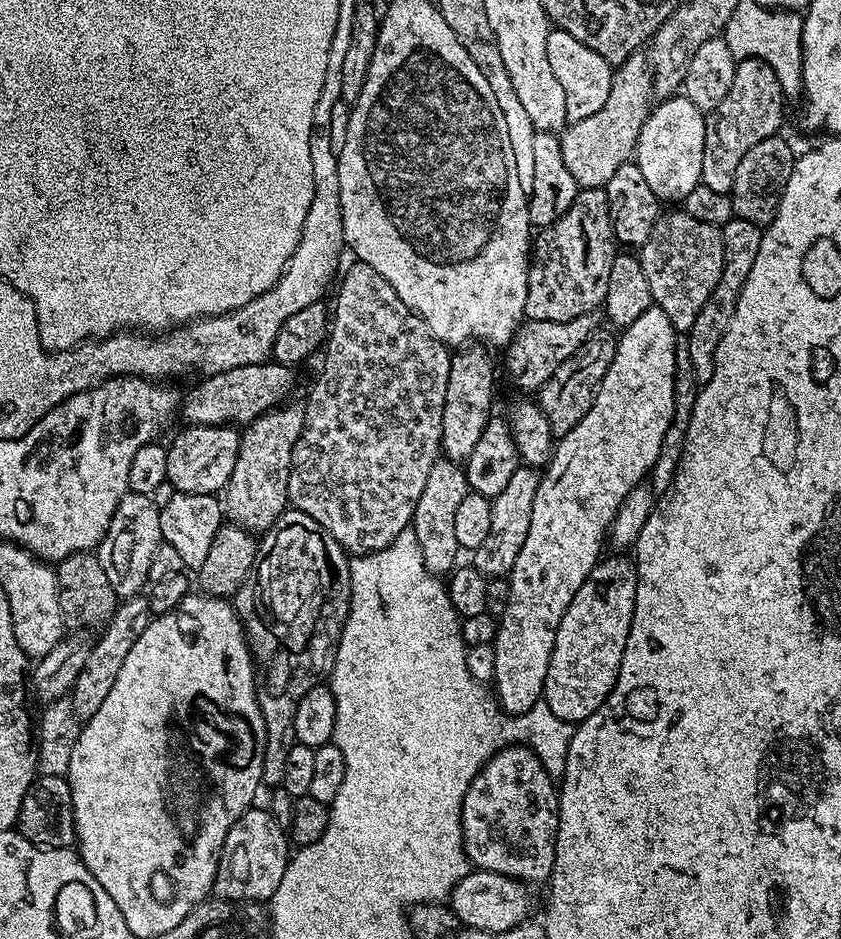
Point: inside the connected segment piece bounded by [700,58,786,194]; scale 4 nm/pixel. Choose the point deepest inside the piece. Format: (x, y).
(753, 109)

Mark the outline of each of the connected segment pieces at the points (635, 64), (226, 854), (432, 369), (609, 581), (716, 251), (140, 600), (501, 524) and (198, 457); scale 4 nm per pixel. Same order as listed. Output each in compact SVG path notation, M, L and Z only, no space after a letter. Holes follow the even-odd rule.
M643 53L632 54L615 67L611 78L610 95L606 104L595 114L573 121L560 136L562 160L573 175L579 189L604 188L619 166L635 155L641 128L652 106L652 71Z
M253 806L230 826L226 842L220 851L216 877L212 883L215 899L237 902L268 902L290 859L290 840L286 830L278 824L272 813L263 807ZM261 808L261 809L260 809Z
M352 262L348 269L343 269L339 277L340 289L336 292L336 312L331 313L330 327L326 347L323 349L324 373L312 384L308 392L308 400L304 404L305 426L294 446L292 468L289 470L288 503L302 514L310 514L318 526L322 526L337 540L341 548L356 554L379 552L394 542L400 532L411 525L414 506L418 506L418 498L422 498L422 490L426 490L426 474L430 474L430 466L441 455L440 439L442 438L442 406L446 402L446 382L450 378L450 362L452 352L449 345L440 341L428 329L421 316L409 310L406 302L398 298L394 286L374 270L374 266L366 266Z
M612 555L616 556L601 559L590 570L586 582L578 586L578 594L566 606L562 622L558 622L542 703L555 716L569 722L583 720L606 702L622 666L622 654L634 618L636 565L631 559L623 560L620 557L623 555Z
M682 210L665 211L654 222L654 230L650 230L650 238L638 249L642 274L646 274L646 282L650 286L650 294L655 307L670 318L677 334L686 334L690 326L694 326L694 318L698 318L698 310L706 306L706 298L718 286L718 278L722 274L722 234L720 228L710 222L698 222Z
M147 595L129 596L123 602L117 603L115 614L108 619L103 630L95 637L90 654L86 657L86 664L72 686L70 693L72 708L81 721L92 717L97 712L98 706L102 706L102 701L110 695L110 686L114 686L115 680L118 679L118 670L122 670L126 654L130 654L134 642L138 642L142 630L146 630L146 626L153 619Z
M521 466L510 474L510 482L506 482L502 494L492 500L492 517L490 518L490 534L486 534L486 542L471 553L471 567L476 568L483 576L504 578L511 572L514 561L518 559L518 550L522 550L522 542L526 542L526 534L530 530L530 510L534 510L534 494L538 494L541 473L532 466Z
M219 424L218 426L188 426L185 432L180 432L173 438L172 444L167 445L166 474L168 481L176 487L177 492L186 494L213 494L223 493L227 486L230 474L234 469L235 458L238 456L241 433L235 427Z

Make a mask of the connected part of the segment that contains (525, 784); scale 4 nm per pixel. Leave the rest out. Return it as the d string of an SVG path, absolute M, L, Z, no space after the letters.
M509 744L501 752L495 752L484 763L484 769L474 778L474 782L470 782L470 790L466 790L464 801L462 802L462 834L464 835L464 849L469 861L481 872L493 872L494 874L509 876L515 880L522 880L529 886L535 886L535 884L543 885L548 877L552 875L554 854L556 853L556 831L559 825L560 794L557 781L554 779L552 773L544 769L544 764L540 761L539 756L531 748L522 744Z

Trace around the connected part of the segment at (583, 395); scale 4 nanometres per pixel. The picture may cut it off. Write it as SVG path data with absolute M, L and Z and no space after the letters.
M604 326L597 327L590 338L586 338L586 342L582 342L582 346L578 346L578 350L574 350L574 354L570 354L562 366L558 366L558 370L554 370L554 374L550 374L550 378L538 390L538 403L542 414L546 414L546 422L550 422L553 437L570 434L570 430L574 430L574 426L586 418L586 410L590 410L602 378L606 370L610 370L610 362L614 362L618 336L615 331L607 330L612 331Z

